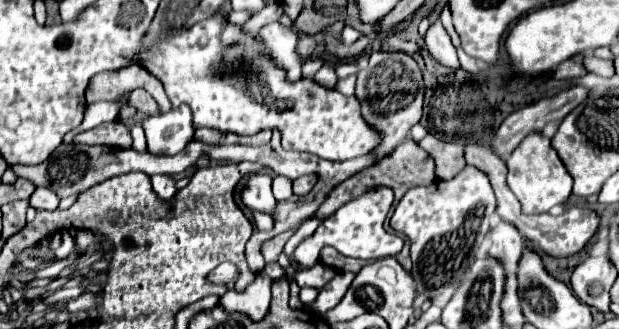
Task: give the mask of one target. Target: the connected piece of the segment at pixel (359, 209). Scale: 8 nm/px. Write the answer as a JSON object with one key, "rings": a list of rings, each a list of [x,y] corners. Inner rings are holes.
{"rings":[[[387,186],[369,188],[359,198],[353,198],[347,204],[343,204],[333,216],[325,218],[319,224],[319,228],[315,230],[315,234],[297,246],[297,250],[293,254],[295,260],[299,260],[299,264],[303,264],[307,268],[313,268],[317,264],[319,250],[323,246],[332,246],[344,256],[361,258],[361,260],[379,260],[379,258],[387,258],[387,256],[397,256],[403,248],[403,240],[395,238],[393,234],[389,234],[383,228],[383,222],[385,222],[385,216],[389,212],[391,204],[393,204],[391,188],[387,188]]]}

